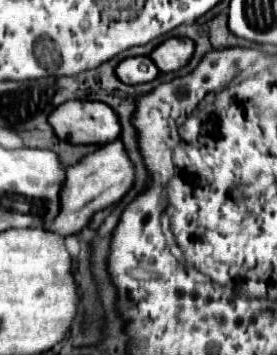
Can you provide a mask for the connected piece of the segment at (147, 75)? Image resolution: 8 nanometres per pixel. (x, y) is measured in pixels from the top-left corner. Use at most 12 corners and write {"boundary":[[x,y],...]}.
{"boundary":[[149,56],[125,58],[115,68],[123,84],[151,82],[159,70]]}

